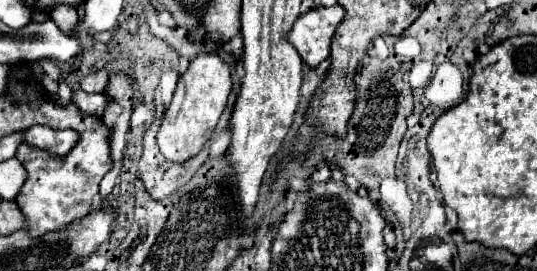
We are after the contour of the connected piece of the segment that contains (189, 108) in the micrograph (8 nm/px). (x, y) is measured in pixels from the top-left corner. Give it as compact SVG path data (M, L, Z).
M202 52L190 62L188 70L178 80L172 104L166 110L162 126L158 130L158 146L168 162L186 162L204 148L204 144L210 140L218 124L220 114L226 108L230 90L232 90L230 68L216 54Z

